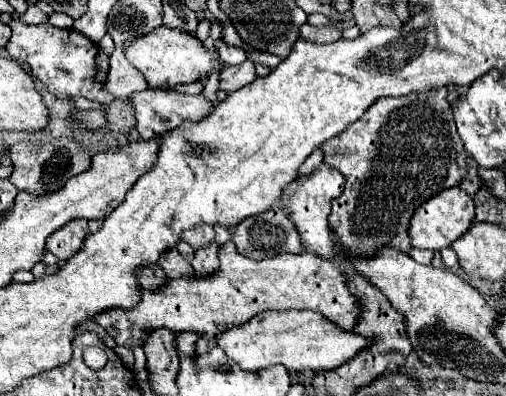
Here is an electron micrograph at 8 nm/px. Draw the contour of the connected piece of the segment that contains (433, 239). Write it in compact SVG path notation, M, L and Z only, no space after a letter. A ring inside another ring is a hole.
M459 186L439 192L437 196L429 198L427 204L423 204L423 208L417 208L417 214L413 212L413 220L409 224L411 246L439 252L439 250L451 246L457 238L461 238L469 230L473 218L475 218L475 204L473 204L471 196L465 194Z

